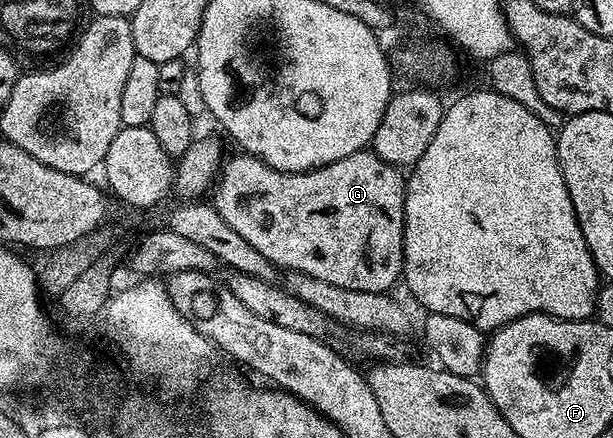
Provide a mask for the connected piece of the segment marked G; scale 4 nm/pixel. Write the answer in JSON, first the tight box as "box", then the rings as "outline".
{"box":[213,149,407,293],"outline":[[[370,149],[354,151],[349,153],[349,157],[341,157],[341,161],[333,161],[315,171],[298,173],[273,169],[268,163],[258,159],[256,155],[238,154],[232,159],[230,156],[219,172],[219,178],[213,188],[213,196],[215,195],[213,206],[225,221],[225,225],[229,225],[229,229],[233,229],[234,232],[241,233],[241,237],[245,237],[245,241],[249,241],[249,245],[253,245],[253,249],[257,249],[257,253],[261,253],[261,257],[265,257],[272,265],[283,271],[303,273],[309,277],[315,277],[317,281],[328,282],[329,285],[339,285],[341,289],[357,289],[365,293],[377,293],[378,291],[387,293],[392,290],[390,287],[395,282],[397,284],[400,282],[403,273],[403,205],[407,192],[405,175],[400,168],[381,161],[381,157],[377,157]]]}

